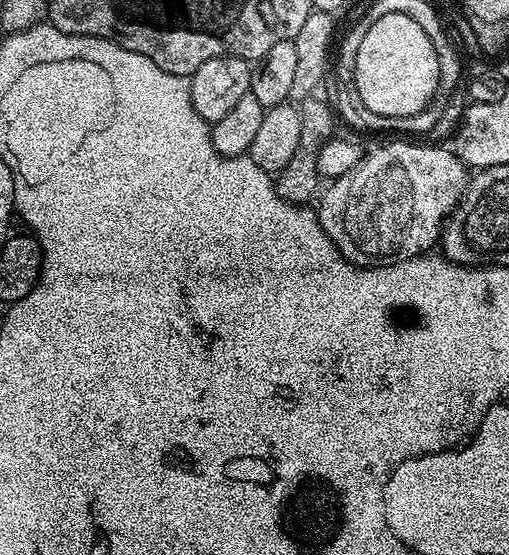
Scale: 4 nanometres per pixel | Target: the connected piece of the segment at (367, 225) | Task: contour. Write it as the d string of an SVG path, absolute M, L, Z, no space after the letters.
M383 144L368 151L358 166L344 176L330 181L323 205L318 205L319 221L337 246L343 259L362 268L397 266L406 260L422 257L441 240L444 223L459 205L469 183L469 169L450 147L434 148L427 144Z

